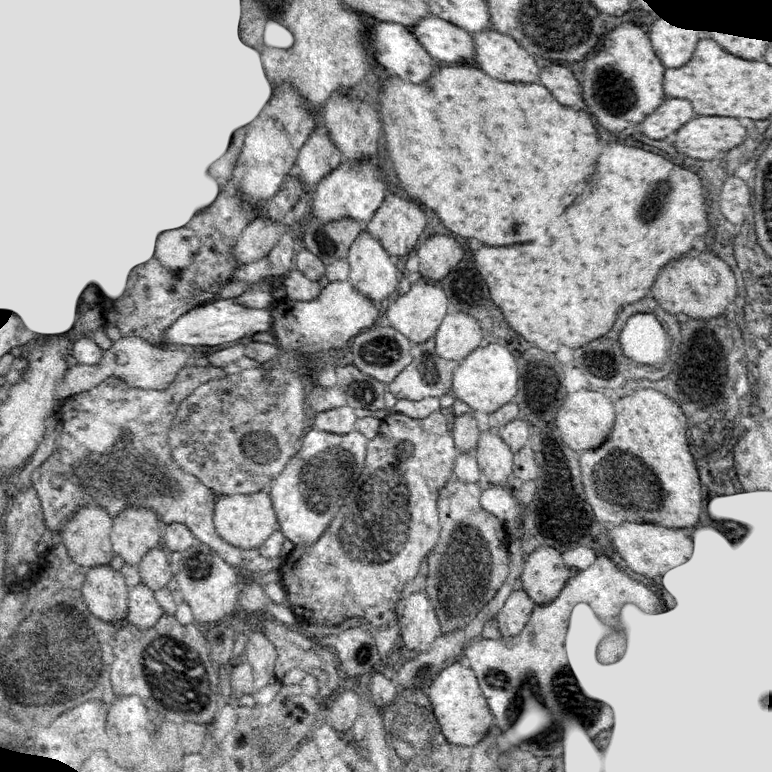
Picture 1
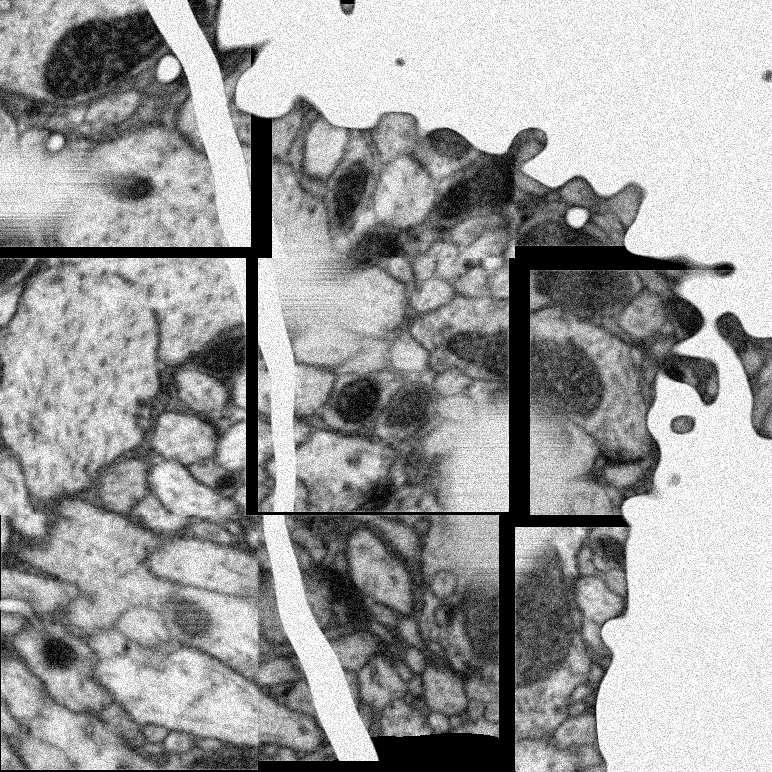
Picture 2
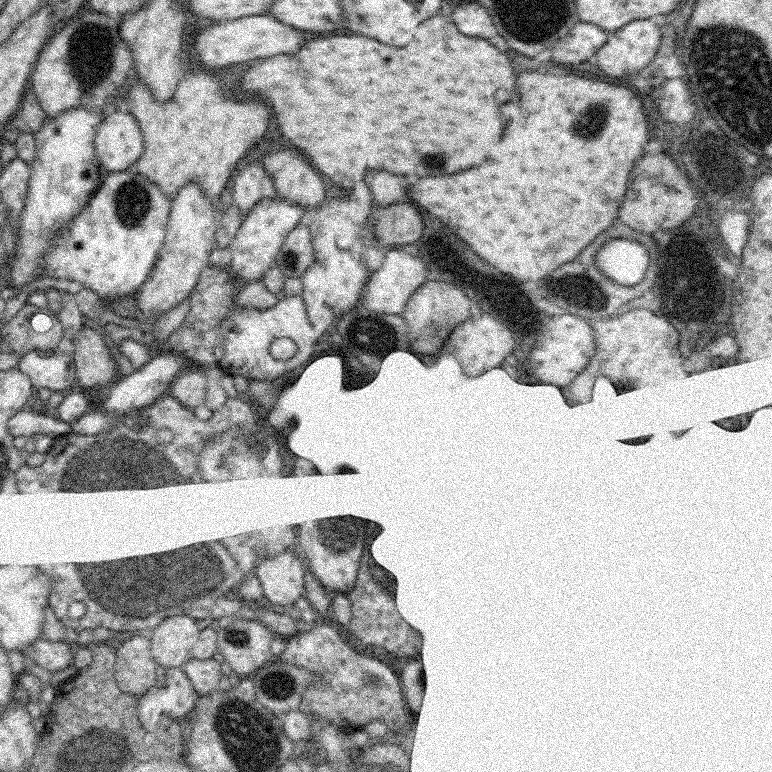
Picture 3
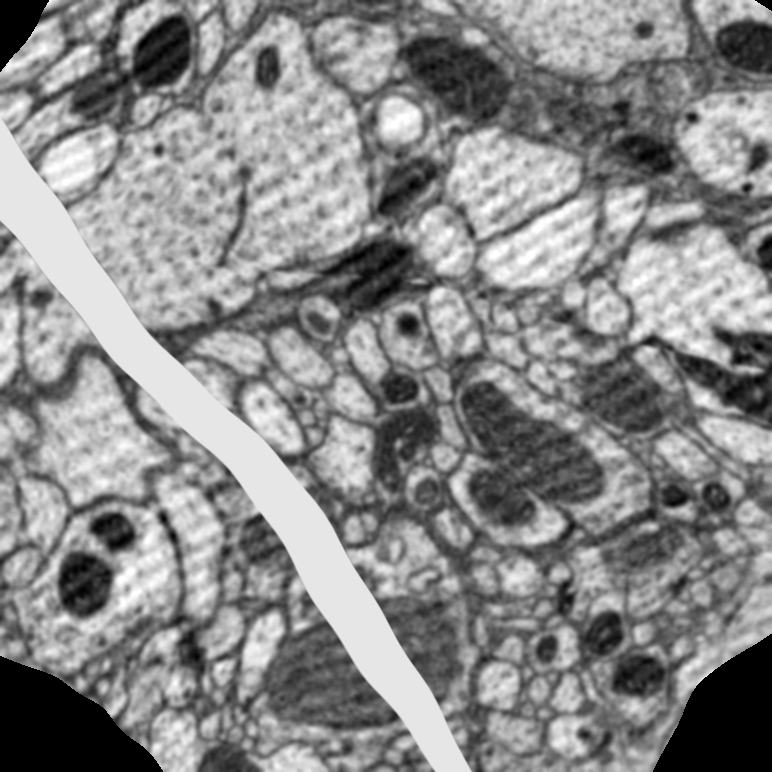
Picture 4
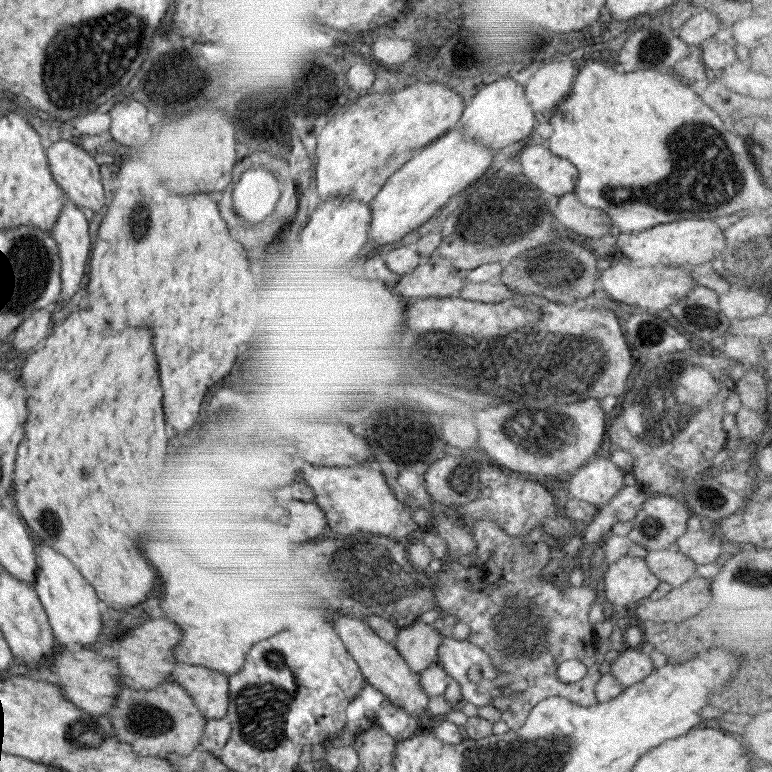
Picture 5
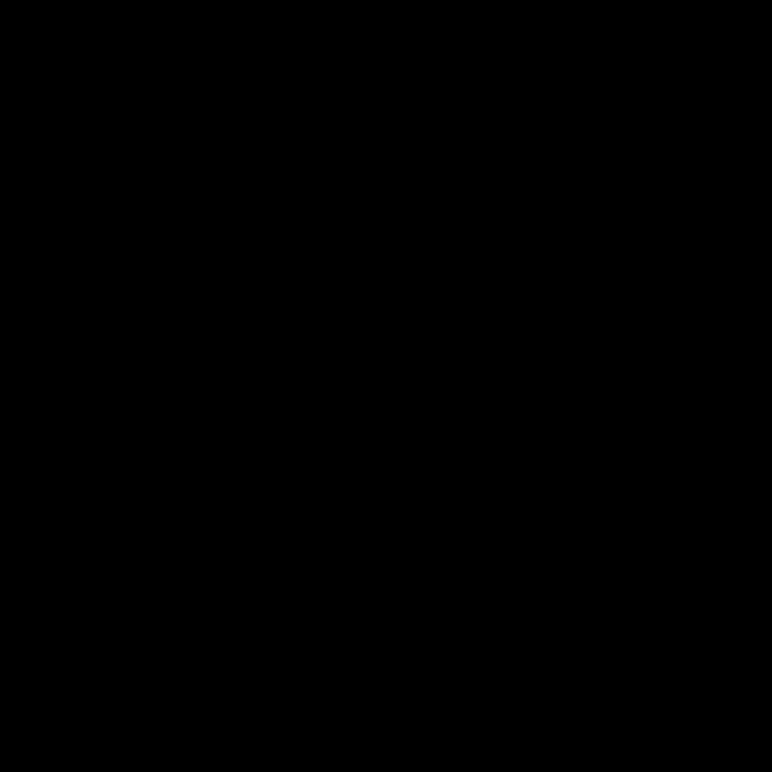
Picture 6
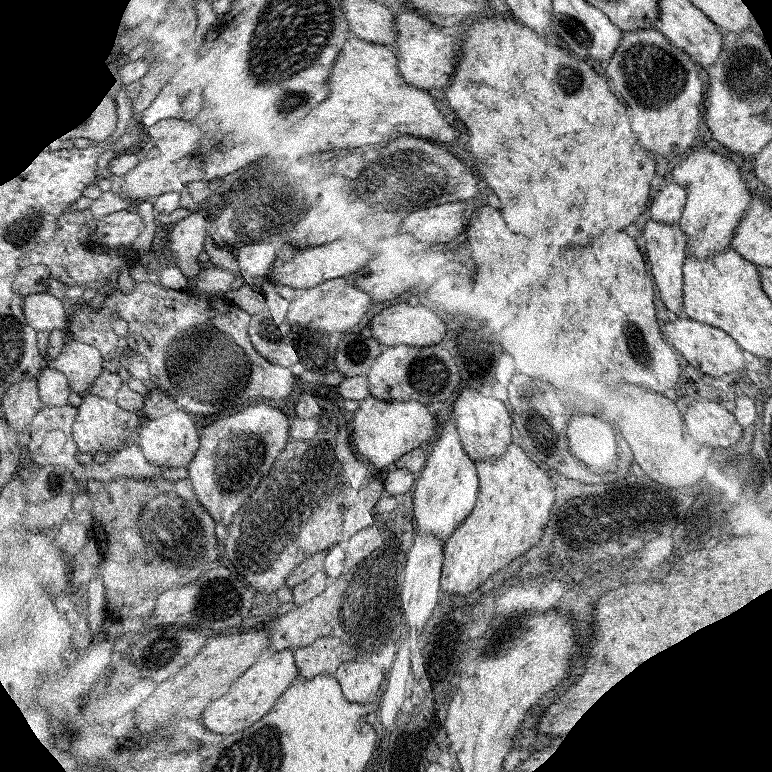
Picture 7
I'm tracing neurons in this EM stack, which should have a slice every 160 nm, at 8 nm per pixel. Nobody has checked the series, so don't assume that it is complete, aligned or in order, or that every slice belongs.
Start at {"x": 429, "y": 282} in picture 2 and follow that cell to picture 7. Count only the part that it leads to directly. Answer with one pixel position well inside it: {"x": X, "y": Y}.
{"x": 358, "y": 546}

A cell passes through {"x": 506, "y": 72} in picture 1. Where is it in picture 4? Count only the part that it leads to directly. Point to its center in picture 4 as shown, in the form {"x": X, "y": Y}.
{"x": 72, "y": 165}

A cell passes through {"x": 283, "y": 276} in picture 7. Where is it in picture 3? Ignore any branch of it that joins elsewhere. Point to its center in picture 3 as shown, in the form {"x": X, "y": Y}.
{"x": 246, "y": 332}

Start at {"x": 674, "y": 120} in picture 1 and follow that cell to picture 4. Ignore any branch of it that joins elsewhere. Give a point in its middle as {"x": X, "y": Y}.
{"x": 211, "y": 35}

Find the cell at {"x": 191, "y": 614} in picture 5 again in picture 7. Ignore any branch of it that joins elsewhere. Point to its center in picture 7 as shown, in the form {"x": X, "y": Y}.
{"x": 373, "y": 104}

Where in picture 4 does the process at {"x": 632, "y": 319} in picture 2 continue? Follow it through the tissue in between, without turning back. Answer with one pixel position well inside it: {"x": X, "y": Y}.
{"x": 681, "y": 453}

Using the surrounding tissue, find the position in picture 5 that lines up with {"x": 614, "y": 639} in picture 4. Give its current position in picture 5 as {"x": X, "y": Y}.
{"x": 702, "y": 492}

